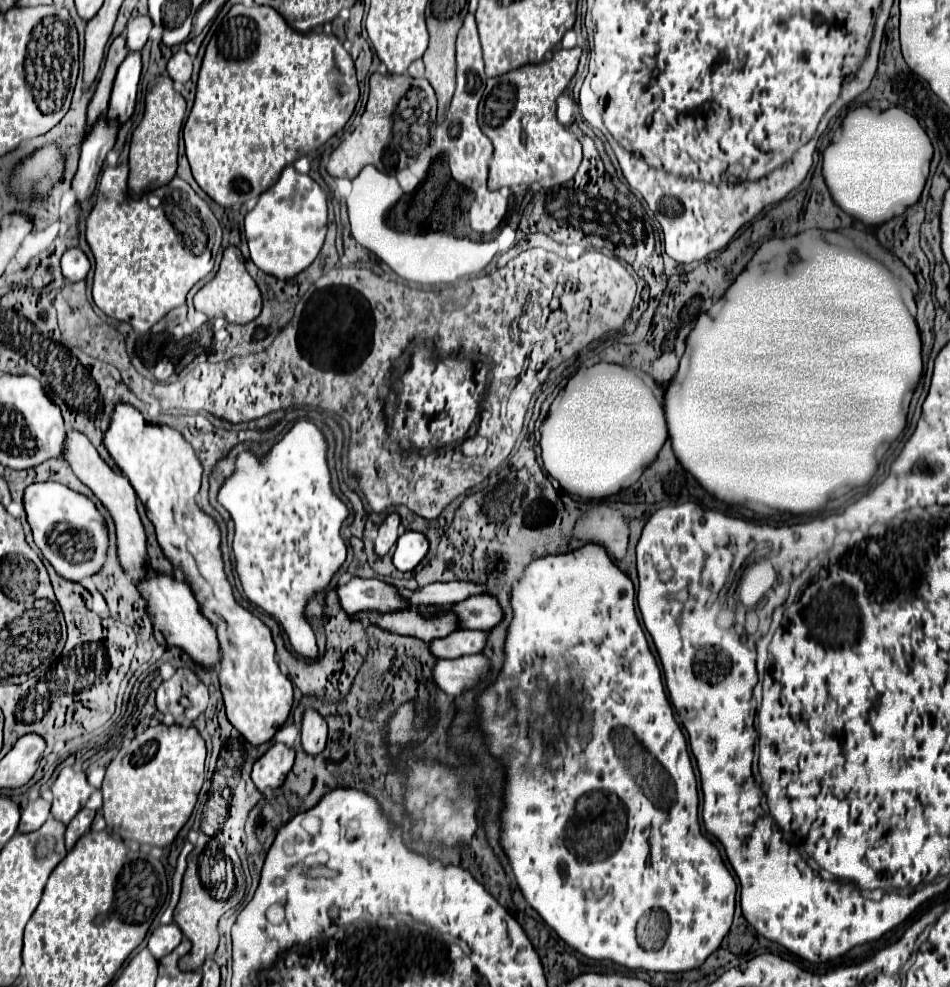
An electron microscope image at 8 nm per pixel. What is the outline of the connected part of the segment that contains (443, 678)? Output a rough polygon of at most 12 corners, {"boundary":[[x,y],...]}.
{"boundary":[[482,654],[436,660],[432,678],[450,696],[488,670]]}

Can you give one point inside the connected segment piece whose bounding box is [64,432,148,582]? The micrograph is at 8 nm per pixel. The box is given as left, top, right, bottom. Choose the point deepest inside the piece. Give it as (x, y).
(114, 491)

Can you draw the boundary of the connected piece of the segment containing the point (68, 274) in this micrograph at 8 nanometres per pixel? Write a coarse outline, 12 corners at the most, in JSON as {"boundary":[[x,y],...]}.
{"boundary":[[80,248],[62,256],[68,282],[84,280],[90,262]]}

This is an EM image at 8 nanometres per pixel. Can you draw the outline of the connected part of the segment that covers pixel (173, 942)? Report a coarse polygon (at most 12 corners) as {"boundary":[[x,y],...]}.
{"boundary":[[176,924],[158,926],[148,950],[154,958],[170,954],[182,940]]}

